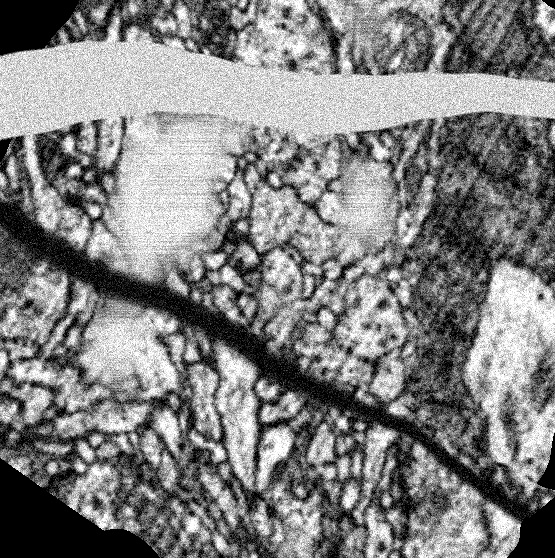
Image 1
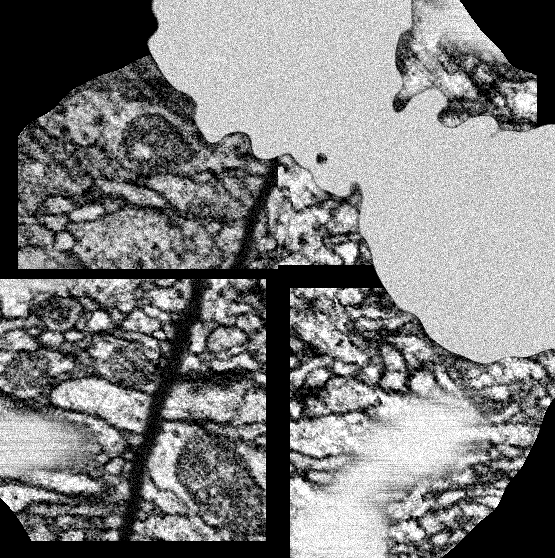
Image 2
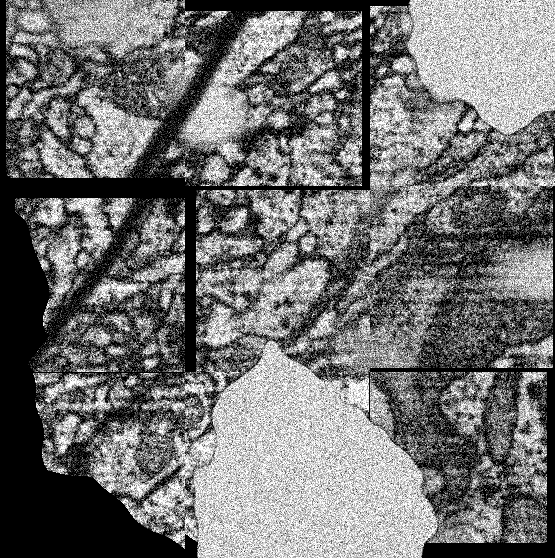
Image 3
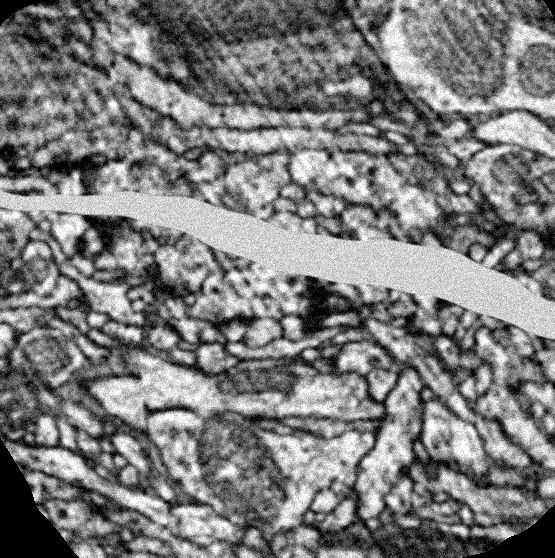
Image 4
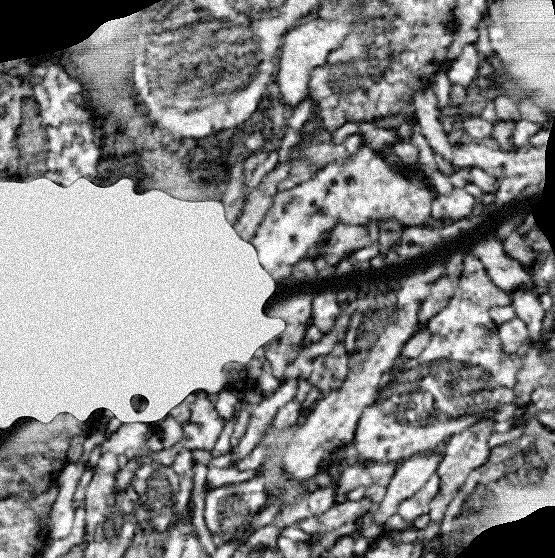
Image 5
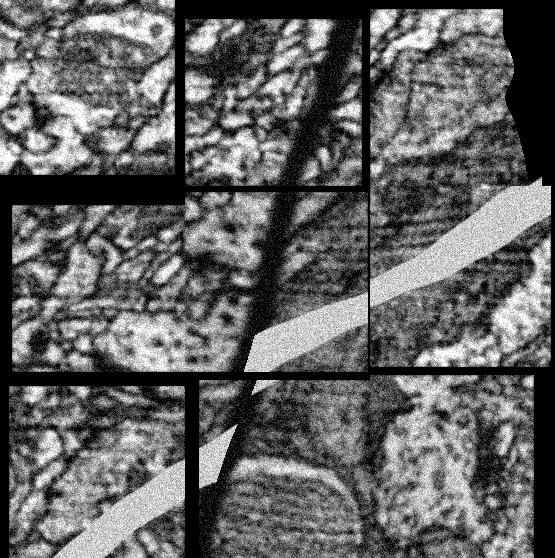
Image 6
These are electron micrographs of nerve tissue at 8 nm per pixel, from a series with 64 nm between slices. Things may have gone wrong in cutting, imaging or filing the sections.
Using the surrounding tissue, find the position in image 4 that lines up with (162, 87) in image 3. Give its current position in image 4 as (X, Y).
(244, 476)

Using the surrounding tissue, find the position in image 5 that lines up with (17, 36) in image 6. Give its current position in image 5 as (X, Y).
(530, 417)

